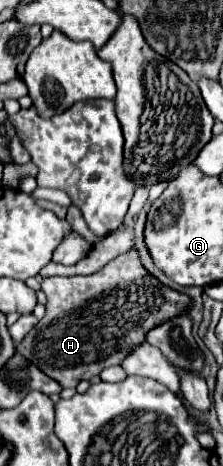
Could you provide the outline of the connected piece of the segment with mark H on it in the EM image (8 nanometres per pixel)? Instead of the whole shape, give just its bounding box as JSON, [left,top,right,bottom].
[16,247,192,387]

